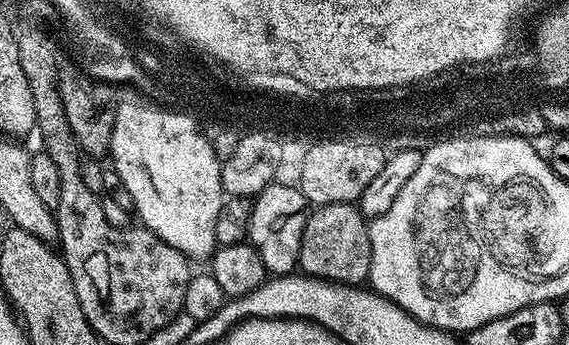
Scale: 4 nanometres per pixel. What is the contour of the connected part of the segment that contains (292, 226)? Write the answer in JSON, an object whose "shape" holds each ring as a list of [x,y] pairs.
{"shape":[[[274,181],[271,186],[251,199],[252,211],[248,221],[247,241],[262,256],[262,264],[269,275],[293,273],[300,264],[302,232],[310,213],[310,203],[299,185],[286,185]]]}

